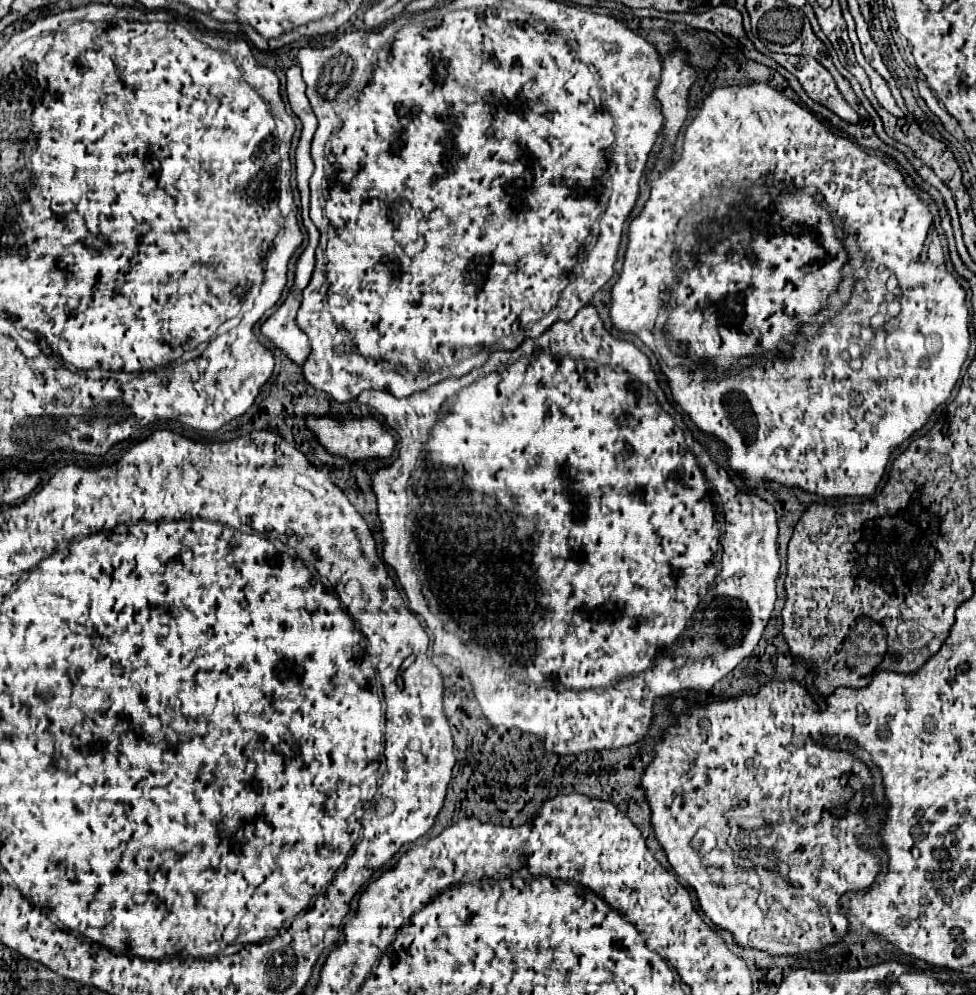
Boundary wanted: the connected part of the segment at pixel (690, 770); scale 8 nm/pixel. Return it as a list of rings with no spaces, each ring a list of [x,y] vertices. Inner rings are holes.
[[[794,681],[768,683],[756,697],[742,695],[738,701],[712,703],[706,707],[688,707],[682,699],[676,699],[672,711],[678,715],[680,723],[672,725],[664,741],[654,747],[656,755],[646,767],[642,787],[646,789],[646,797],[652,809],[656,837],[664,847],[670,865],[674,865],[676,875],[686,879],[696,889],[702,911],[712,919],[712,923],[732,931],[734,943],[740,947],[762,949],[770,955],[794,955],[804,951],[820,951],[828,943],[838,943],[848,931],[846,917],[838,913],[840,895],[844,891],[870,887],[880,871],[878,859],[864,851],[854,837],[854,825],[863,823],[864,814],[875,807],[873,792],[866,797],[860,810],[852,811],[852,789],[846,785],[846,775],[854,771],[860,773],[865,778],[865,784],[872,789],[873,780],[868,775],[868,767],[844,751],[832,751],[814,741],[810,719],[816,715],[818,707],[812,703],[804,685]],[[740,801],[748,801],[748,807],[758,809],[758,815],[770,827],[770,835],[778,835],[778,853],[788,865],[794,867],[794,885],[789,880],[784,884],[783,875],[779,871],[760,870],[759,889],[750,887],[746,881],[738,883],[738,879],[734,879],[734,883],[718,885],[712,881],[714,873],[702,871],[708,867],[704,865],[706,857],[702,853],[704,833],[714,831],[714,825],[718,823],[724,807],[738,811],[736,803]],[[761,892],[766,894],[767,905],[770,906],[768,911],[756,903]],[[774,911],[782,917],[794,913],[792,917],[800,917],[800,921],[777,919]]]

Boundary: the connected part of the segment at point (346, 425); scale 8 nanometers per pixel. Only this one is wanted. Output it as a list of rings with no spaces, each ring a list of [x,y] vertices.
[[[308,417],[306,419],[306,425],[316,433],[318,441],[334,455],[342,455],[346,457],[350,463],[356,463],[356,461],[368,461],[368,459],[386,459],[392,455],[394,451],[394,437],[384,431],[380,427],[378,421],[374,421],[372,417],[366,417],[366,419],[360,419],[360,421],[334,421],[334,419],[328,419],[328,417]]]

